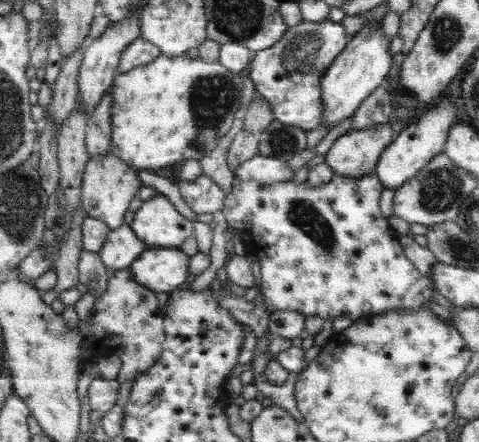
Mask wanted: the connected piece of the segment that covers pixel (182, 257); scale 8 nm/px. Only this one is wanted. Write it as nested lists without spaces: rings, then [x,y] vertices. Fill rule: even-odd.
[[[177,247],[147,248],[132,266],[136,280],[151,291],[170,294],[186,287],[193,278],[191,256]]]

